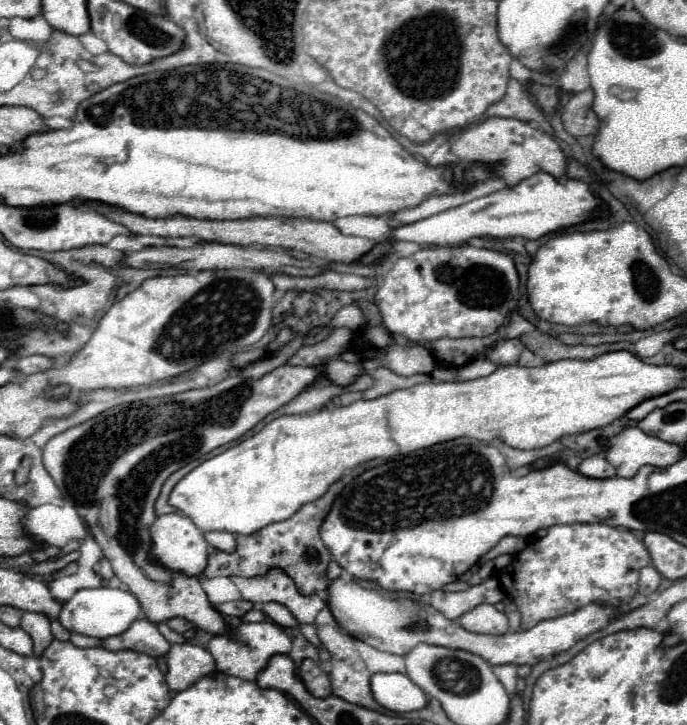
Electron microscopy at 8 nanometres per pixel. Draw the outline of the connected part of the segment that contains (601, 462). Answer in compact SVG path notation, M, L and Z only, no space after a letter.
M591 455L591 457L583 459L579 463L577 471L581 475L585 475L585 477L591 477L591 479L609 479L609 477L615 477L615 467L609 465L603 455Z

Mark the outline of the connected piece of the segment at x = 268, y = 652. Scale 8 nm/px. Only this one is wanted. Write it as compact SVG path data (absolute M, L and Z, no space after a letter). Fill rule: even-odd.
M261 621L261 623L241 623L237 629L231 629L229 633L215 635L209 645L209 653L213 655L217 663L217 671L255 681L259 671L267 667L267 661L273 655L287 655L291 651L291 639L283 633L283 629L271 621Z

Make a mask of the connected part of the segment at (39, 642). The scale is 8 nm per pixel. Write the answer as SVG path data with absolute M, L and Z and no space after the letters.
M25 611L21 617L21 629L25 633L31 635L33 643L35 643L35 655L39 657L45 647L53 641L51 635L51 621L45 613L33 613L33 611Z

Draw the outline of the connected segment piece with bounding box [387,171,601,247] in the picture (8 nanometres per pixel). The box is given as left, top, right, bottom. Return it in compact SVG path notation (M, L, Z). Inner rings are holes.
M537 173L529 179L523 179L517 187L505 187L497 193L473 199L455 209L447 209L433 217L421 219L411 225L401 225L387 235L387 239L395 241L415 241L415 243L431 243L431 245L465 245L473 237L523 237L523 239L539 239L547 233L583 223L591 219L601 201L591 193L589 185L579 179L567 179L567 183L557 181L549 173Z

